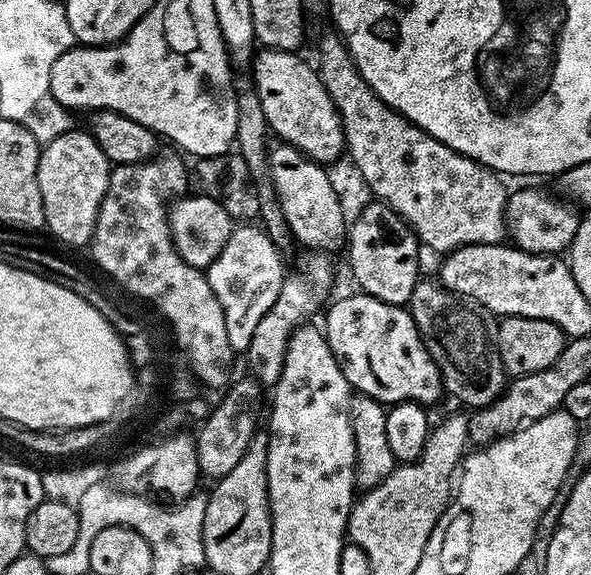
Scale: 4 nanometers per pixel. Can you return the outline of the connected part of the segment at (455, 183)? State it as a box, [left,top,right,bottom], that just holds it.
[316,32,508,256]

